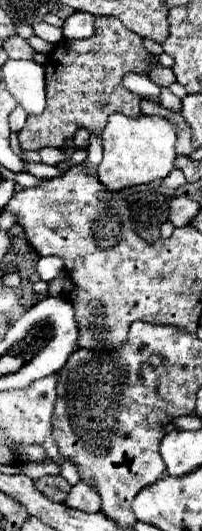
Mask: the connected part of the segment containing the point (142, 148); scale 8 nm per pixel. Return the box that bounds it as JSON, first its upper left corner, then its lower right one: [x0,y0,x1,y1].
[97,113,177,191]

